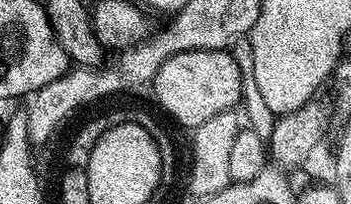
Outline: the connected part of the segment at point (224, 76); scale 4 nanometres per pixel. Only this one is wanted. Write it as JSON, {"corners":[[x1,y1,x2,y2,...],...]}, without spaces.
{"corners":[[213,49,212,51,184,51,180,55,172,55,160,67,160,71,154,76,152,90,158,105,174,121,187,125,187,130,194,130,200,123,212,119,212,115,229,113,242,100,242,72,236,63,233,52,225,49]]}

